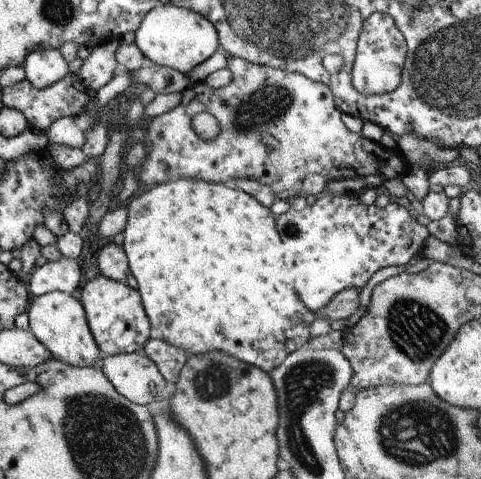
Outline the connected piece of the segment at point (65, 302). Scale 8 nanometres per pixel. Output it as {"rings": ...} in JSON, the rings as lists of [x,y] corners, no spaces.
{"rings":[[[54,291],[41,297],[32,296],[27,308],[29,327],[33,335],[59,361],[73,367],[91,367],[103,359],[99,345],[89,329],[86,313],[81,302],[68,293]]]}

